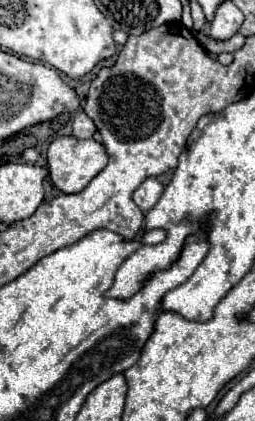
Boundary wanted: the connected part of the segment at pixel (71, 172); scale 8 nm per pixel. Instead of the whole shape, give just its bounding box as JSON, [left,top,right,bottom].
[47,136,107,194]

